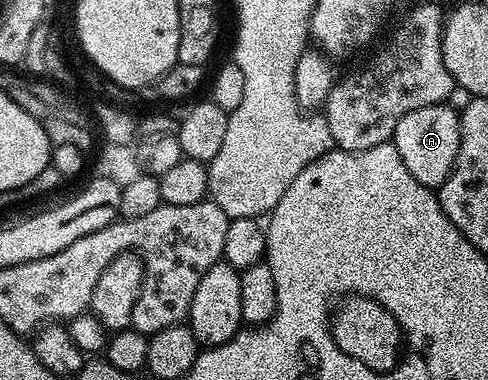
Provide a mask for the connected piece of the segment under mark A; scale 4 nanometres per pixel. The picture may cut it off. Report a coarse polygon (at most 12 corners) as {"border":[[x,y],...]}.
{"border":[[447,103],[398,119],[392,141],[428,189],[458,155],[459,112]]}

